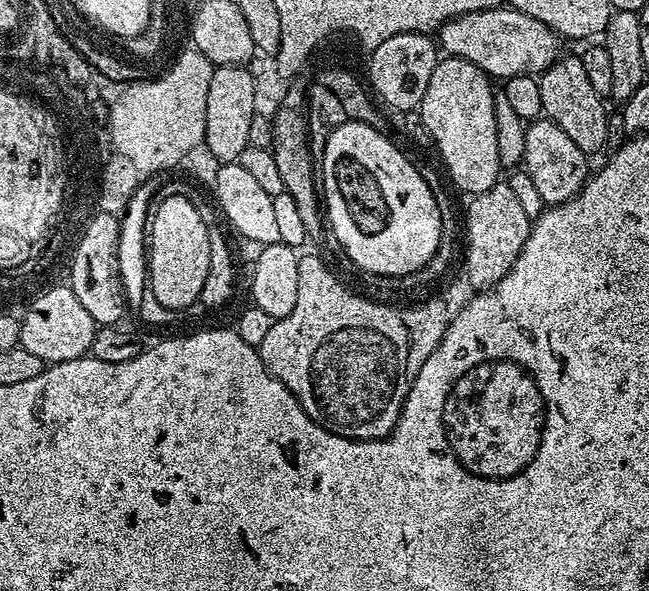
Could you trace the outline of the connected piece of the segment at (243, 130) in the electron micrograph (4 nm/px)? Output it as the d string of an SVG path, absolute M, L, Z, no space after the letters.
M216 66L211 69L206 90L204 142L218 162L239 161L242 150L250 147L250 122L258 114L256 80L244 66Z

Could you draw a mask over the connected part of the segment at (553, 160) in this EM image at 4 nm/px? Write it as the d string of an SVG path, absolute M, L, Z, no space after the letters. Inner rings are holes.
M547 118L533 120L526 127L526 154L522 161L523 171L528 172L539 197L545 206L565 204L584 189L590 175L589 157L567 137L556 123Z

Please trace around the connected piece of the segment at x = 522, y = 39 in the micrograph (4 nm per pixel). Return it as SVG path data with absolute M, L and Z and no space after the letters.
M511 6L487 8L447 20L438 30L438 44L443 51L445 48L448 56L456 56L459 60L478 66L490 78L545 72L562 52L561 37L542 26L536 18L530 18Z

